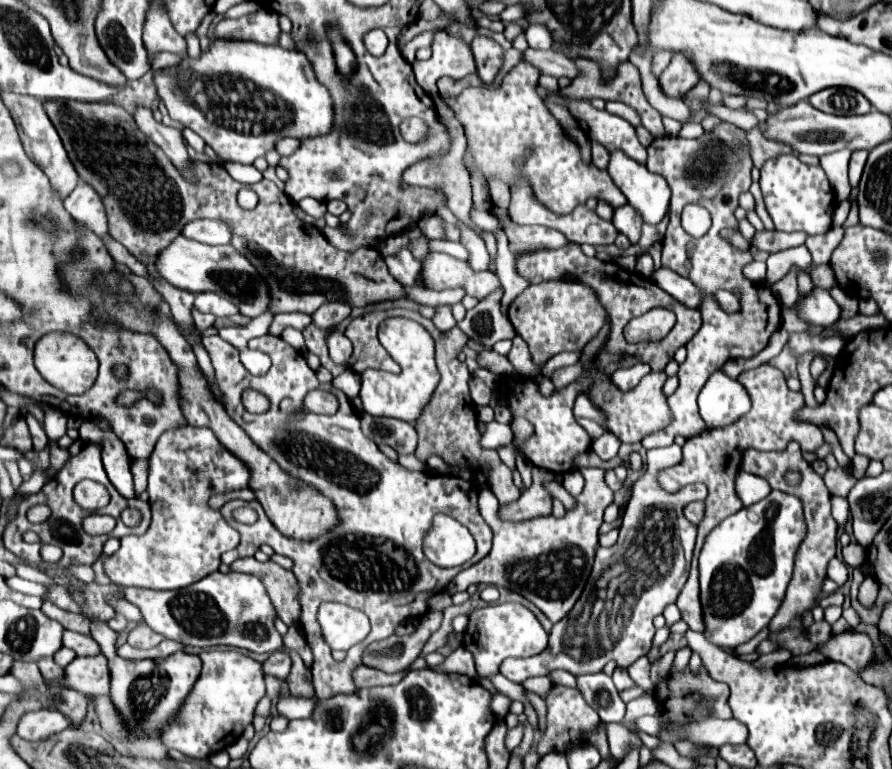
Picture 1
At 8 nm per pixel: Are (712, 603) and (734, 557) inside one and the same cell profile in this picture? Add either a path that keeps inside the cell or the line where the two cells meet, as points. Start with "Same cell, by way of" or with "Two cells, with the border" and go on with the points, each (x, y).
Same cell, by way of (727, 582)

